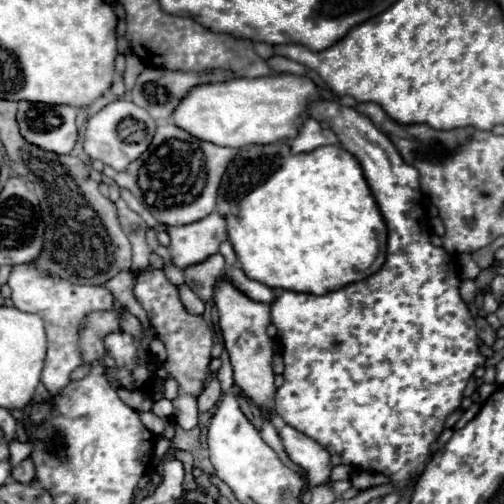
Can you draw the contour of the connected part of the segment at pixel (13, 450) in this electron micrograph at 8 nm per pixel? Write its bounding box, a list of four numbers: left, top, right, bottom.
[10,440,32,466]

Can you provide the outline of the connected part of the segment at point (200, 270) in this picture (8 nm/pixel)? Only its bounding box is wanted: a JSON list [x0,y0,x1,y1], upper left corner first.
[184,252,224,302]

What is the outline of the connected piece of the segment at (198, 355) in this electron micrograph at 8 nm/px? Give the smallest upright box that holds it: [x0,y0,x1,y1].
[134,268,214,430]

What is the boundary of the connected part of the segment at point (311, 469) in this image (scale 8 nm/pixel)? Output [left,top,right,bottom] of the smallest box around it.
[278,426,332,488]

